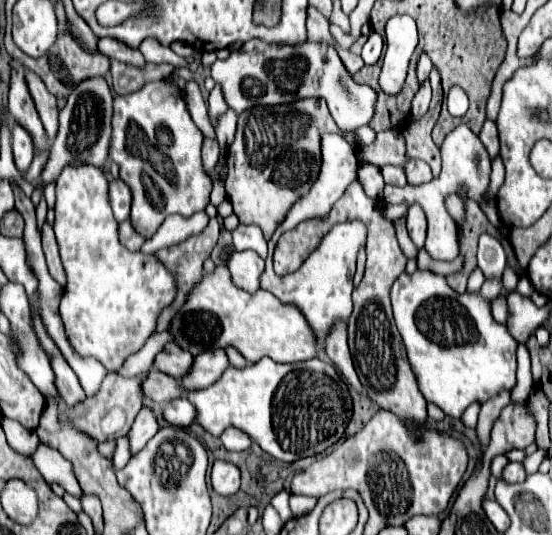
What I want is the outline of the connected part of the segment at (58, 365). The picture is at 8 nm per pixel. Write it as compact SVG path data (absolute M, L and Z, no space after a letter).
M35 315L33 321L35 321L37 337L39 337L43 349L51 357L51 369L53 369L53 375L55 375L55 389L57 389L61 401L67 407L75 407L77 403L85 401L85 393L83 393L75 373L71 373L71 367L67 365L67 361L63 361L63 355L59 353L57 345L51 341L51 337L47 337L47 333L43 329L43 321L39 321L39 315Z

